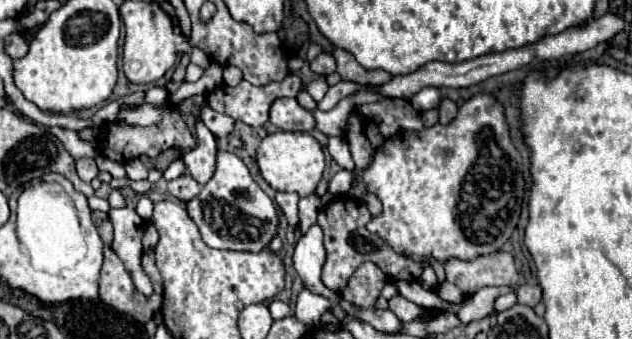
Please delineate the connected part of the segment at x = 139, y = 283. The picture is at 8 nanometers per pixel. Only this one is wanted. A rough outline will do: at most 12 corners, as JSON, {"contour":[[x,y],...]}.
{"contour":[[132,208],[108,212],[114,226],[112,250],[134,286],[152,296],[140,266],[146,220]]}

